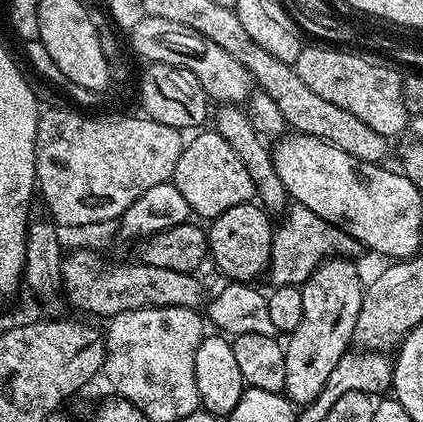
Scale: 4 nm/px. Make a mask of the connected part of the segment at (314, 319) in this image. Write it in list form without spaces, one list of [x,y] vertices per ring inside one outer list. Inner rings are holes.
[[[335,257],[325,259],[305,283],[301,284],[302,296],[304,297],[304,317],[300,317],[300,325],[296,325],[294,331],[289,332],[284,346],[286,356],[284,357],[284,385],[285,396],[295,405],[311,403],[316,397],[320,397],[320,389],[324,389],[324,381],[336,369],[336,361],[344,357],[351,350],[356,321],[360,317],[360,305],[362,304],[362,293],[364,290],[364,279],[358,276],[358,271],[353,267],[351,260],[346,257]]]

